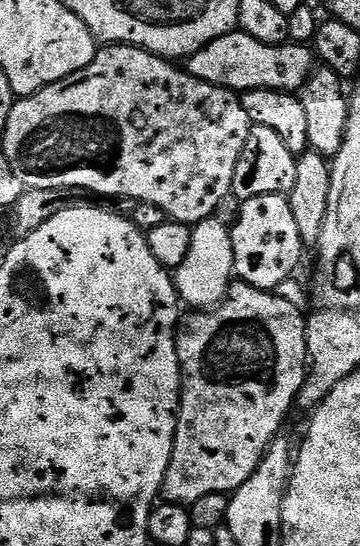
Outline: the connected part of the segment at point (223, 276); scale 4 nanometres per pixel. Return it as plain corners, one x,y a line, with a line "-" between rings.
210,219
192,226
190,249
180,266
175,269
177,296
185,301
193,311
208,311
225,300
229,286
234,280
233,248
231,247
231,229
228,224

